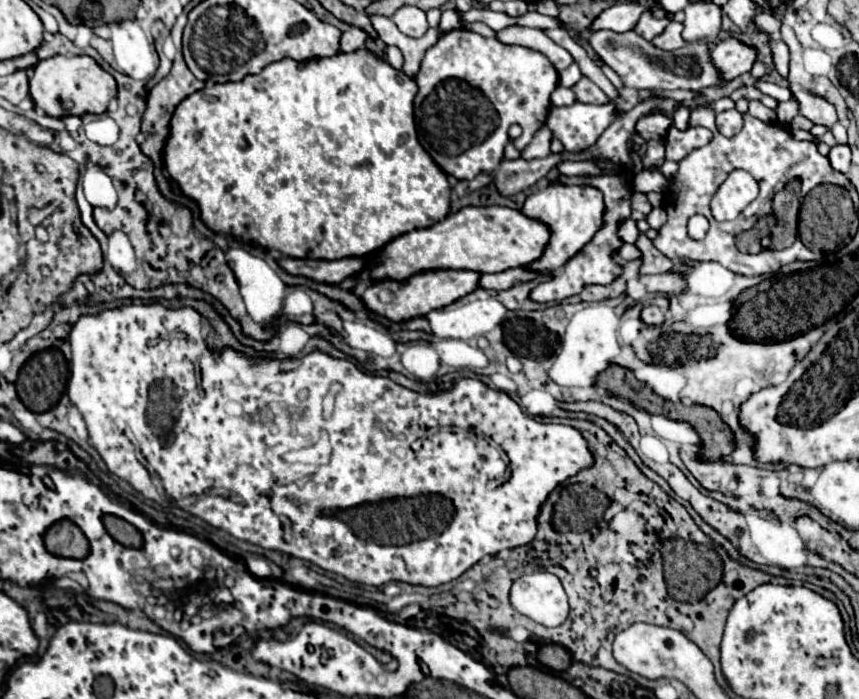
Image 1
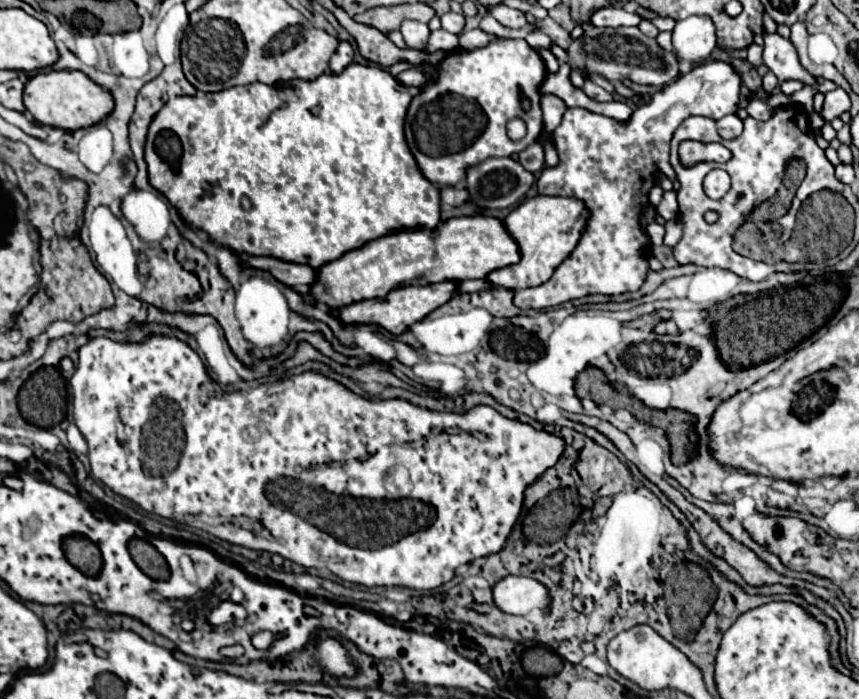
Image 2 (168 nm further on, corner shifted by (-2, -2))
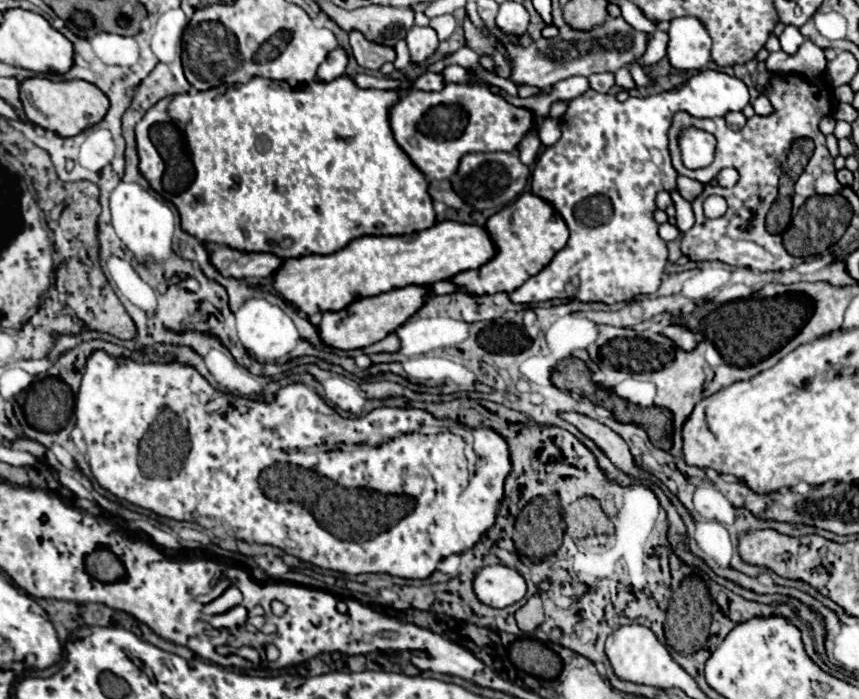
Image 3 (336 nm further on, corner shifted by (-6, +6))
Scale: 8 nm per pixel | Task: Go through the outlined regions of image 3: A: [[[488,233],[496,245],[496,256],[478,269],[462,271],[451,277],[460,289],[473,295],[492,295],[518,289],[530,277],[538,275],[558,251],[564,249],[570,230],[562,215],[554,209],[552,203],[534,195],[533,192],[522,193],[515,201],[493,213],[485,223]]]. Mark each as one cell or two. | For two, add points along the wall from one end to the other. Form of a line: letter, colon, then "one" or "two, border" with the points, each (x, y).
A: one

